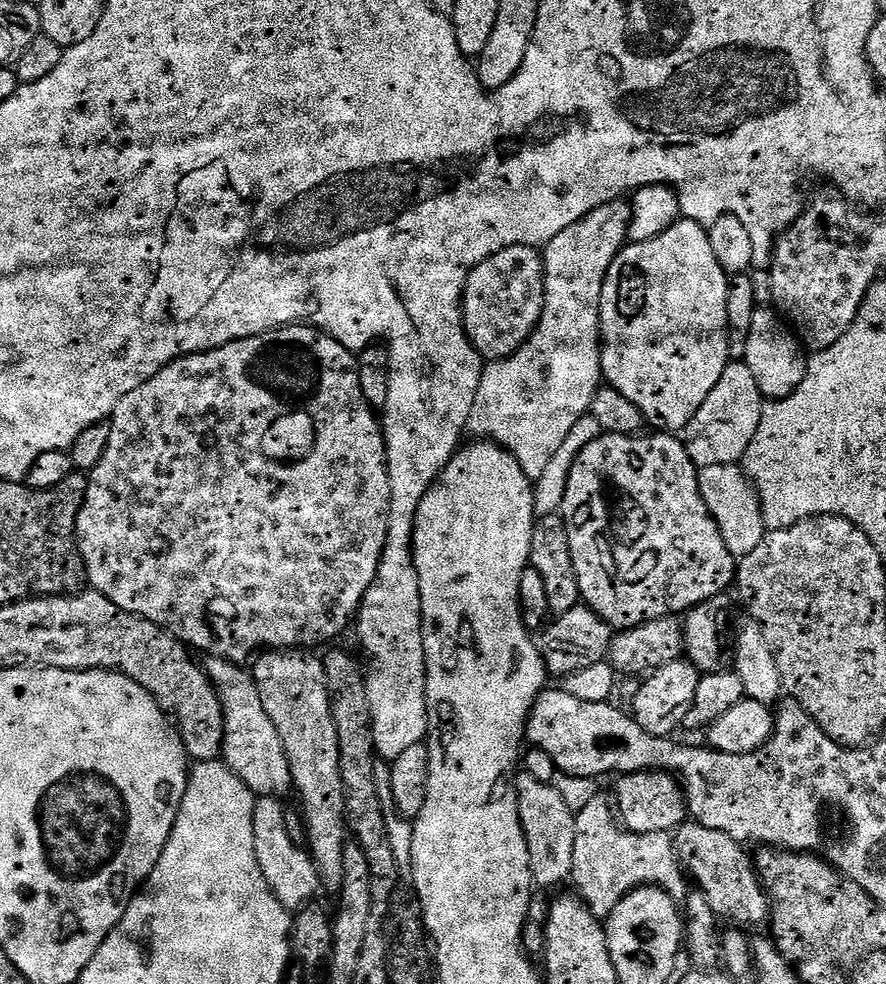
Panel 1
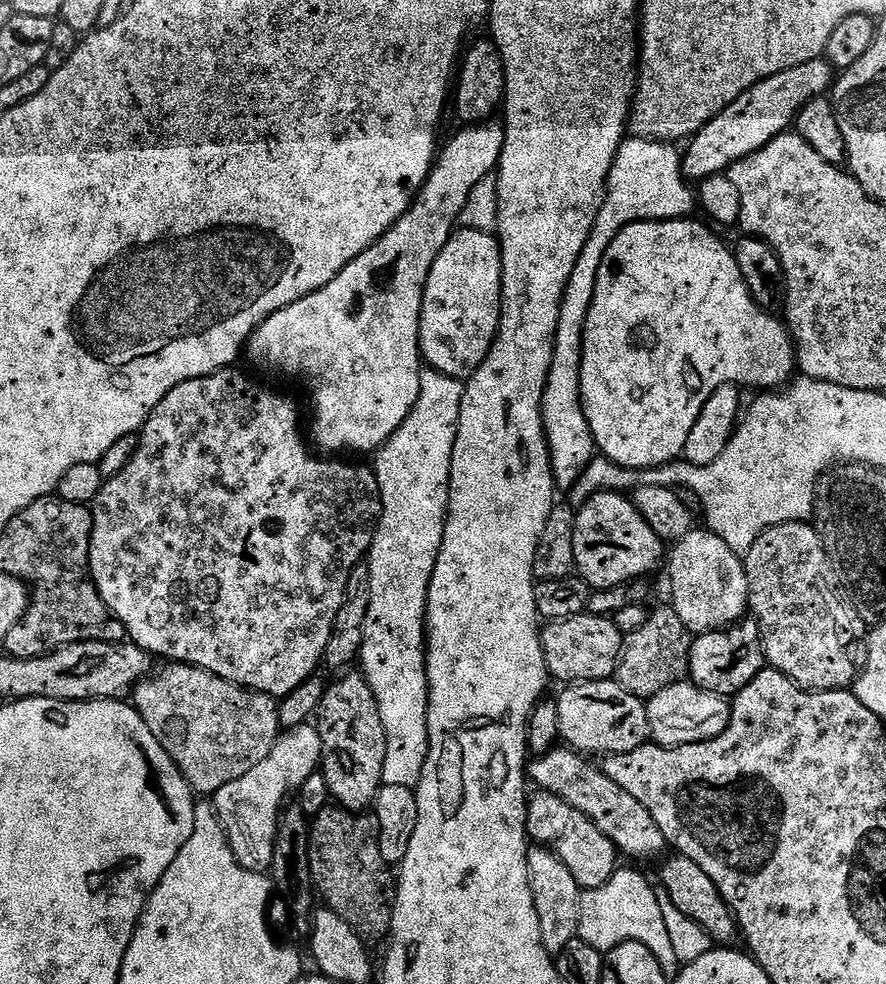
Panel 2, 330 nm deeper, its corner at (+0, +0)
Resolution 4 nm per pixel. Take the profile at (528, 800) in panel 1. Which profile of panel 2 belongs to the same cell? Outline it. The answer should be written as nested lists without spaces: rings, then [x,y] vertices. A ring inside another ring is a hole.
[[[548,846],[529,847],[528,877],[530,890],[534,894],[534,910],[538,910],[542,926],[542,946],[553,954],[566,950],[566,945],[580,934],[580,883]]]

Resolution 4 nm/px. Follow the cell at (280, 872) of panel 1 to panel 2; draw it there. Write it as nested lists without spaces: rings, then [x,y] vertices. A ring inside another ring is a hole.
[[[309,722],[297,728],[281,731],[270,750],[270,754],[266,754],[266,758],[262,758],[262,762],[258,762],[258,766],[254,766],[254,770],[249,770],[247,774],[242,774],[242,778],[237,778],[234,782],[222,786],[222,790],[215,792],[216,816],[224,828],[224,833],[228,835],[230,850],[234,854],[234,858],[243,868],[251,872],[262,873],[267,873],[271,869],[276,831],[278,830],[280,813],[284,811],[286,801],[289,799],[287,796],[291,792],[293,795],[300,789],[302,782],[306,782],[306,778],[310,778],[310,774],[317,772],[321,761],[322,738],[318,734],[315,723]]]

